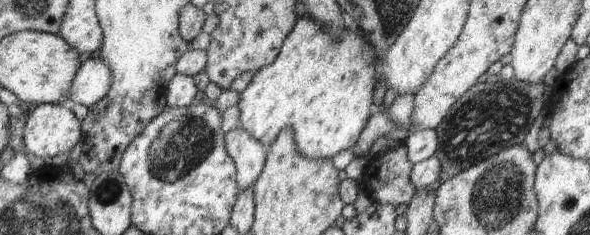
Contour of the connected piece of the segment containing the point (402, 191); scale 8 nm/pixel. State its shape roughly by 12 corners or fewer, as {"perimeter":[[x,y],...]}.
{"perimeter":[[404,145],[377,157],[363,186],[379,205],[409,205],[417,187]]}

